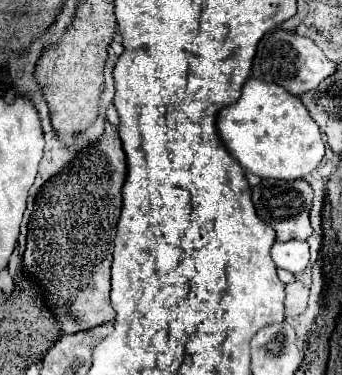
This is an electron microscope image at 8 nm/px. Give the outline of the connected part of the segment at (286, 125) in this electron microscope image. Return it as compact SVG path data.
M249 78L243 84L243 94L237 102L219 110L215 126L223 146L243 166L243 170L261 178L305 178L317 168L325 152L321 130L309 116L303 102L281 86L257 78Z

